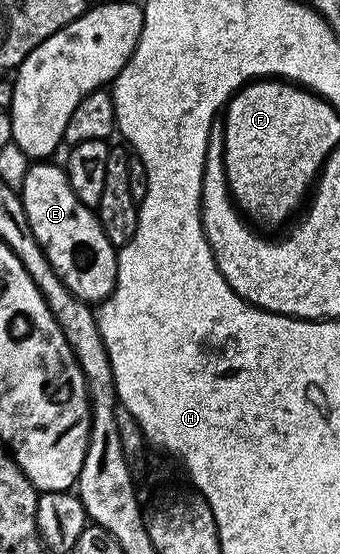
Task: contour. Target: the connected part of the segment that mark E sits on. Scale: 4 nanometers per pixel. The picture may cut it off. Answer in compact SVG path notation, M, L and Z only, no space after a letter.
M40 159L29 164L26 179L18 191L30 229L50 267L70 292L87 303L105 301L116 285L117 246L106 239L106 231L102 231L95 212L74 195L67 172L52 163L51 160Z

